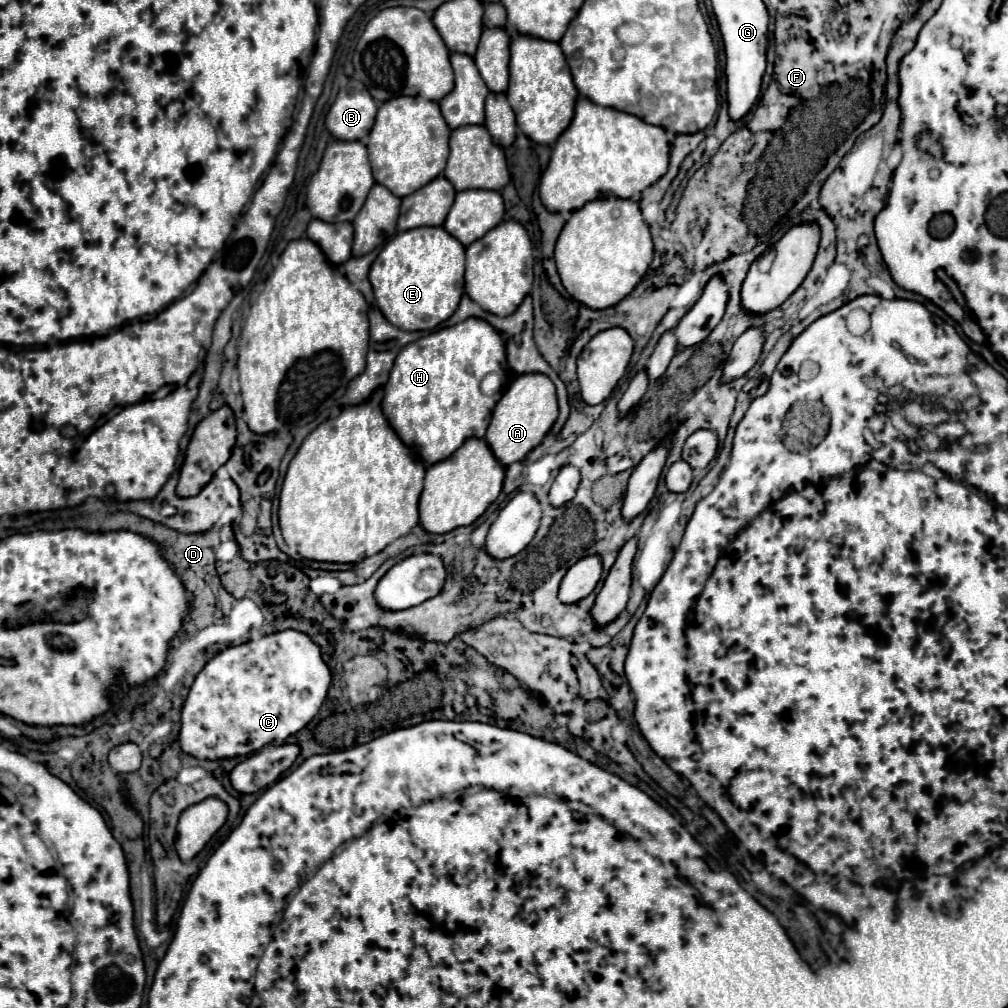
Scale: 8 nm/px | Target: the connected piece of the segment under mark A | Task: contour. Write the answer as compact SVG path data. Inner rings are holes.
M520 375L510 383L510 387L496 403L484 441L492 449L498 463L508 467L516 461L524 461L524 457L552 429L556 419L558 419L558 403L552 381L544 375Z

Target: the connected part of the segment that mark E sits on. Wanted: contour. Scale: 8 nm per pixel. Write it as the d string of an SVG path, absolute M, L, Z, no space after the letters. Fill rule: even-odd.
M418 227L396 233L370 269L376 305L384 317L404 331L430 331L444 323L464 293L464 245L444 227Z

